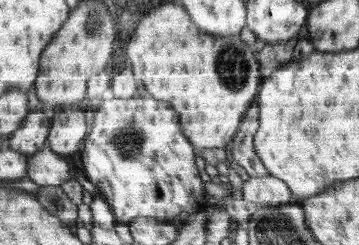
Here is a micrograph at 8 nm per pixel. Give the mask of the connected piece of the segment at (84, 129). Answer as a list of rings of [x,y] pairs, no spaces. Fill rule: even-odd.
[[[76,106],[60,108],[50,121],[52,126],[47,146],[51,150],[59,153],[58,155],[71,155],[71,153],[77,153],[77,151],[83,149],[91,127],[87,110],[77,108]]]

